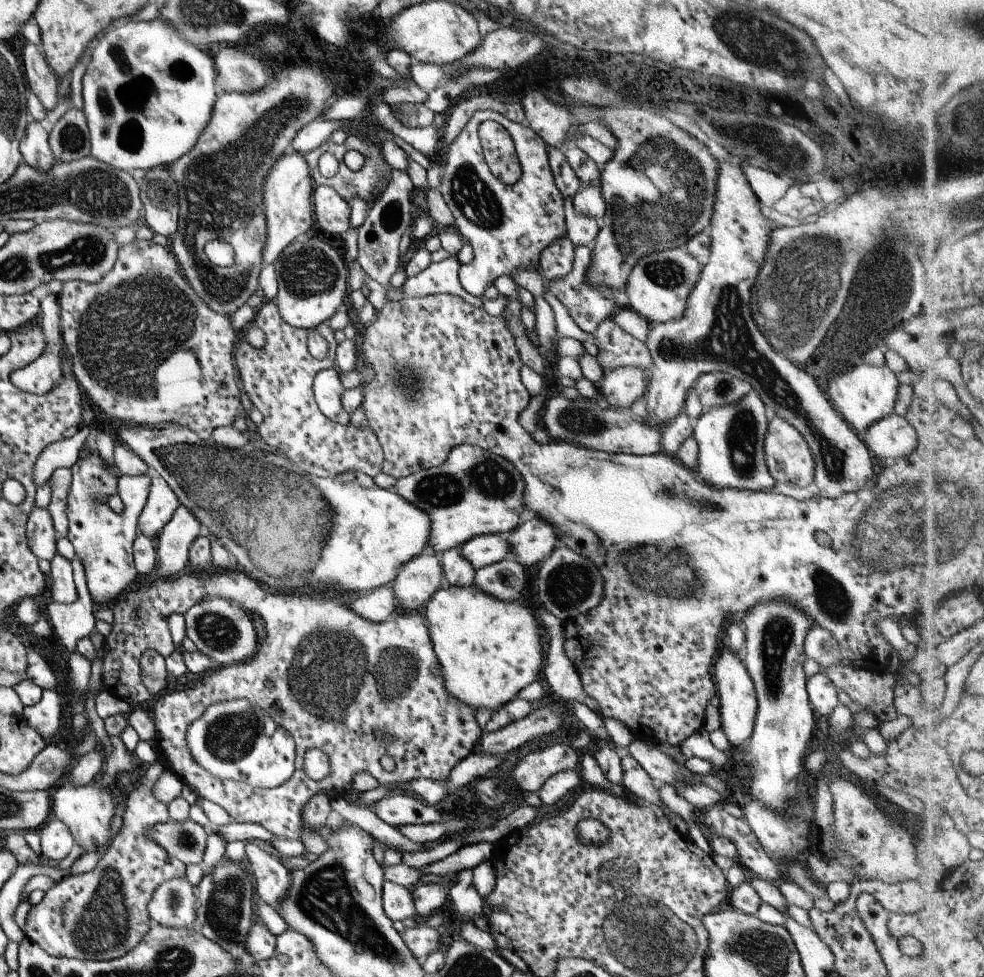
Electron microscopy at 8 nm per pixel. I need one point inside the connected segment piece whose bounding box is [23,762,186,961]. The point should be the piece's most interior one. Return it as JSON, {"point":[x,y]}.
{"point":[100,915]}

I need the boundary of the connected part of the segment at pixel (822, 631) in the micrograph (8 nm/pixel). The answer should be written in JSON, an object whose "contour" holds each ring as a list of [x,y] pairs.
{"contour":[[[811,626],[804,638],[804,652],[821,669],[840,664],[838,640],[826,628]]]}

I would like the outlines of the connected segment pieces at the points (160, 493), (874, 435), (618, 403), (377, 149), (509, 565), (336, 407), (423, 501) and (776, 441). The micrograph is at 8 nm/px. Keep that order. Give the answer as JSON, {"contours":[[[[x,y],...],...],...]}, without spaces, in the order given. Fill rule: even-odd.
{"contours":[[[[151,471],[148,495],[136,518],[136,530],[149,540],[155,538],[179,505],[171,487],[155,471]]],[[[902,410],[899,414],[891,413],[869,425],[868,429],[860,434],[859,437],[864,442],[866,448],[869,448],[869,452],[873,452],[877,458],[886,460],[886,462],[908,455],[912,452],[917,442],[916,432],[904,419]]],[[[628,366],[605,372],[597,388],[602,403],[612,404],[615,408],[629,408],[644,395],[647,385],[643,369]]],[[[353,131],[348,133],[348,137],[340,145],[336,145],[334,142],[327,140],[325,144],[319,146],[319,149],[310,150],[308,153],[305,153],[303,157],[308,166],[310,177],[313,178],[313,182],[317,185],[327,185],[331,187],[347,204],[350,204],[351,198],[359,196],[366,204],[370,205],[370,203],[376,200],[377,196],[386,189],[390,179],[390,172],[393,170],[383,158],[381,143],[379,145],[375,144],[375,142],[371,142],[367,137],[360,137],[359,134]],[[348,150],[360,152],[365,157],[365,162],[359,170],[352,171],[345,166],[343,155]],[[324,152],[332,154],[338,162],[337,173],[328,179],[320,176],[317,170],[317,158]]],[[[507,555],[499,562],[475,570],[472,584],[500,601],[509,602],[528,589],[524,569],[513,556]]],[[[331,367],[316,372],[312,380],[312,393],[317,408],[325,418],[340,425],[347,425],[350,414],[342,405],[345,388],[341,384],[338,371]]],[[[468,444],[453,447],[439,466],[397,479],[392,490],[428,514],[428,546],[433,554],[460,547],[479,535],[509,533],[517,528],[525,512],[524,482],[514,464]]],[[[774,415],[767,423],[763,452],[768,473],[775,482],[805,487],[813,481],[814,462],[805,439],[780,416]]]]}

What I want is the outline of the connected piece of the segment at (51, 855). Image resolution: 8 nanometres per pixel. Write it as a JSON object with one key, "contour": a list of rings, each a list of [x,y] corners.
{"contour":[[[57,819],[49,820],[41,830],[37,831],[40,838],[40,856],[43,859],[59,862],[69,854],[73,839],[62,822]]]}

